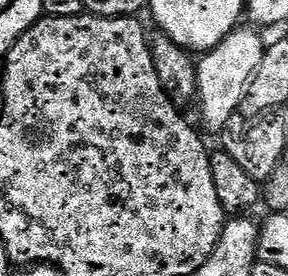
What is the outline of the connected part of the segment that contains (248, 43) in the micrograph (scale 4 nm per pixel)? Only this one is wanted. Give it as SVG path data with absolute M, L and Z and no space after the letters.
M240 25L229 36L225 36L225 40L221 40L221 44L206 51L198 59L197 107L199 106L199 114L203 117L204 124L215 132L225 129L228 122L240 113L243 98L247 94L247 86L263 59L265 41L263 42L262 36L258 33L262 34L250 25Z

